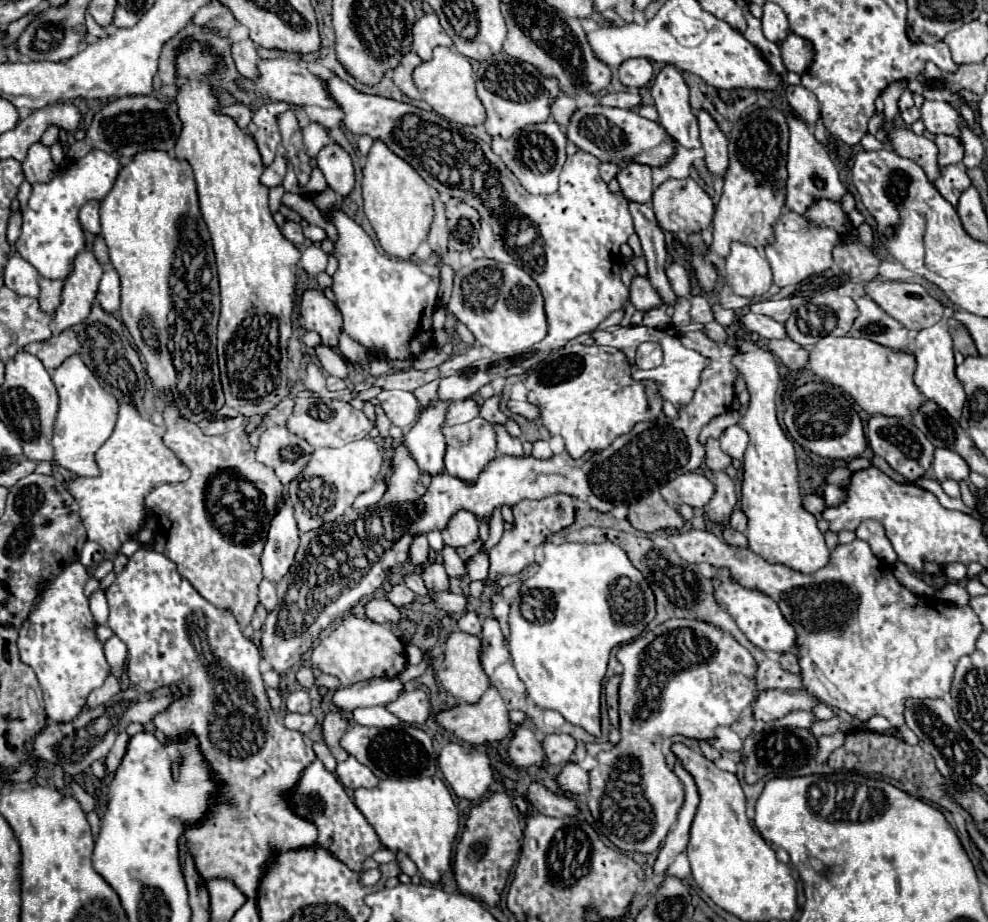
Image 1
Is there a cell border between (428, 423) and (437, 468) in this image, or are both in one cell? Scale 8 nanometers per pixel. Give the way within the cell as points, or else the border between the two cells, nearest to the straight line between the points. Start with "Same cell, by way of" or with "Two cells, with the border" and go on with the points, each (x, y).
Same cell, by way of (431, 444)

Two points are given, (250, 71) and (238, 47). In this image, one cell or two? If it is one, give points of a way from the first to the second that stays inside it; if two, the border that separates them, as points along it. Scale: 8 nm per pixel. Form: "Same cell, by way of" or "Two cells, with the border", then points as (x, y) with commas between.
Same cell, by way of (239, 59)

